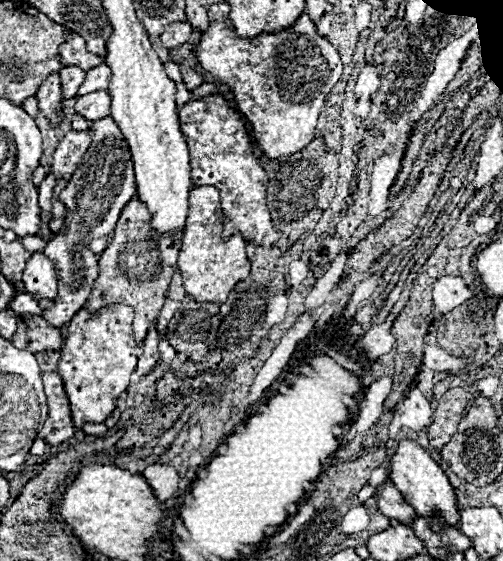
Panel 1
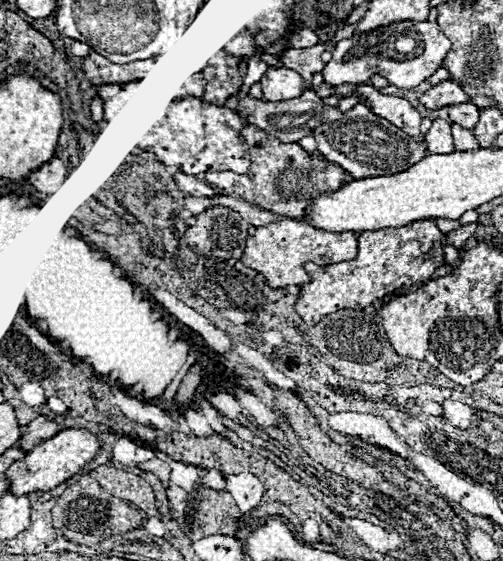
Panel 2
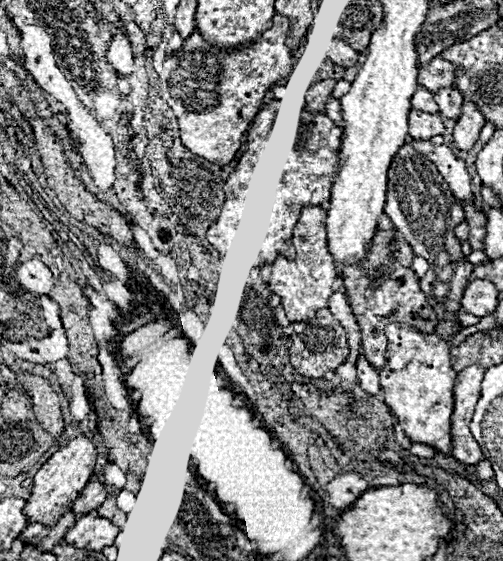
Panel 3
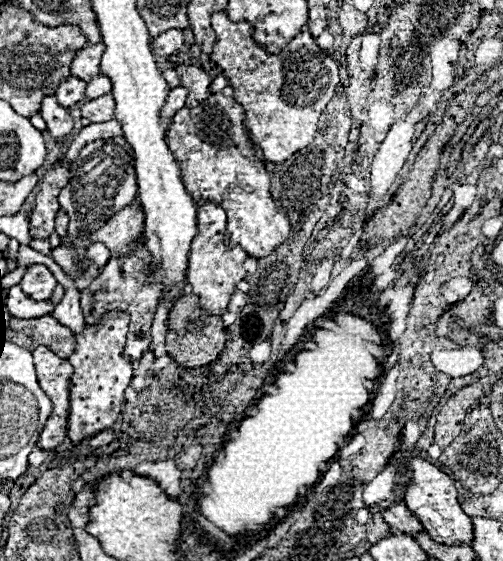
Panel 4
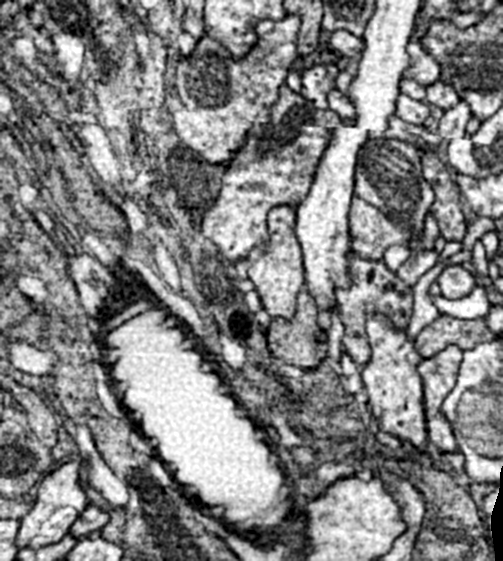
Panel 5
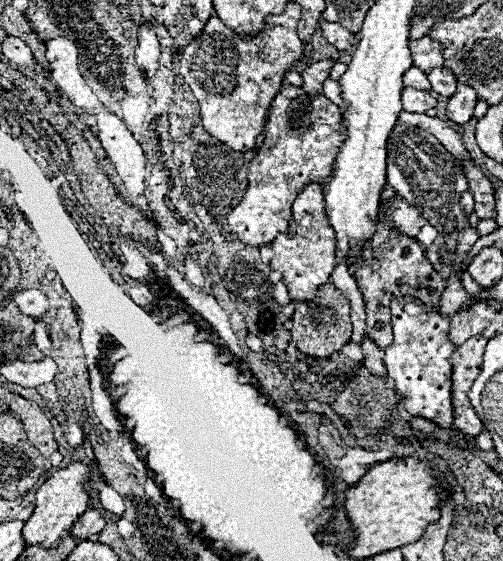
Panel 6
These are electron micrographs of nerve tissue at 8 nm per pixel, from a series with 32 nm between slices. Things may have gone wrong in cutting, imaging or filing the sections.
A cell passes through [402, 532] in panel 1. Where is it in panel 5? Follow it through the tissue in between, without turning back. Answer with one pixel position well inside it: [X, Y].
[97, 555]

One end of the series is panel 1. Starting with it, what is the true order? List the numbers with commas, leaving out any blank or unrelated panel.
1, 2, 3, 6, 4, 5

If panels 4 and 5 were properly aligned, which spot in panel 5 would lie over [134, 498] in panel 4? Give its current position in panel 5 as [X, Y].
[359, 498]

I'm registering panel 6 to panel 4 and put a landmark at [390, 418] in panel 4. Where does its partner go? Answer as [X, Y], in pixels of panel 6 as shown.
[96, 428]

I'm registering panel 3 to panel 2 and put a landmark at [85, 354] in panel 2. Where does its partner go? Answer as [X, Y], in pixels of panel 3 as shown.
[200, 463]

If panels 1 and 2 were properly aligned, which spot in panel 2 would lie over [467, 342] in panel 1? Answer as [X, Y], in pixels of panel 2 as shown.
[198, 507]

